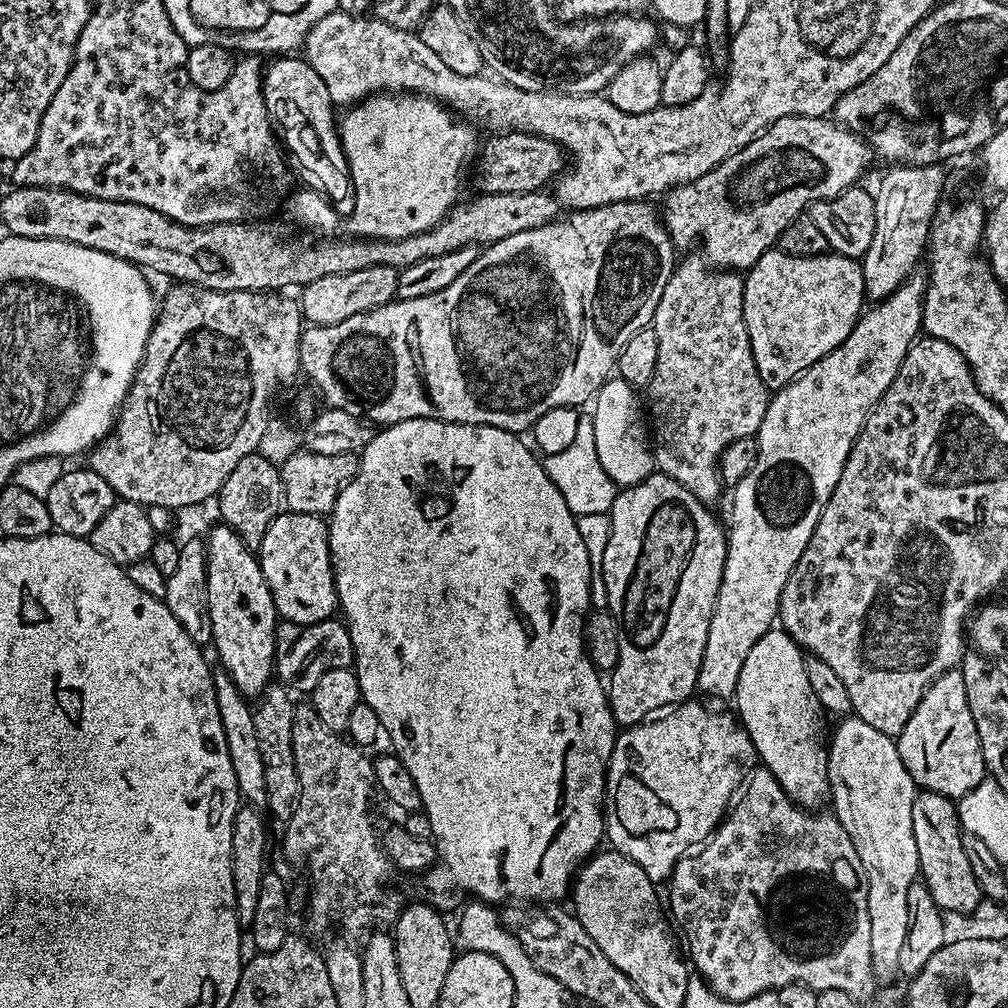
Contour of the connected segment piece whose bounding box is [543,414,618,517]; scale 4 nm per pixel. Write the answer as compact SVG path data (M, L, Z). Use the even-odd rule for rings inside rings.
M581 415L578 430L575 431L575 437L571 440L570 446L553 456L548 456L543 461L550 482L554 482L554 486L558 486L558 494L562 494L566 506L575 517L611 513L618 491L618 485L611 480L599 461L592 419L591 415Z

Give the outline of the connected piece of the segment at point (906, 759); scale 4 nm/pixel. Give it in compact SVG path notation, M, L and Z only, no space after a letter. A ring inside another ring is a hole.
M959 670L944 672L928 685L910 722L895 737L896 749L917 789L959 798L986 779L974 714L966 702L966 686Z

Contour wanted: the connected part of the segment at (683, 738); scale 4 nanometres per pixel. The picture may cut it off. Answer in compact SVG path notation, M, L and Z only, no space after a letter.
M689 698L675 706L669 707L667 711L657 715L655 718L648 718L639 724L625 727L616 737L616 748L612 752L612 760L608 763L610 815L606 820L606 840L607 843L612 843L609 845L615 851L637 863L649 878L655 882L667 881L671 877L673 870L676 869L676 865L685 859L697 846L703 845L708 837L720 827L726 813L729 811L729 809L727 810L728 803L735 798L736 791L738 791L738 796L741 789L745 787L746 773L753 767L753 765L751 766L752 763L754 765L757 763L756 747L753 746L751 737L748 736L747 730L745 730L739 719L731 711L729 712L715 712L714 709L707 708L704 704L699 704L696 698Z

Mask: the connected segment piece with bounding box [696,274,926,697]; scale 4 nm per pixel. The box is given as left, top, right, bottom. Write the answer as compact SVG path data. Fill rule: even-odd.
M923 275L909 276L897 292L861 315L840 348L814 362L785 388L775 389L769 399L766 418L754 437L754 466L731 489L728 557L696 679L701 693L731 697L746 654L777 623L786 578L802 558L802 550L826 510L826 502L842 478L842 466L872 407L886 394L908 349L921 335L925 283Z

